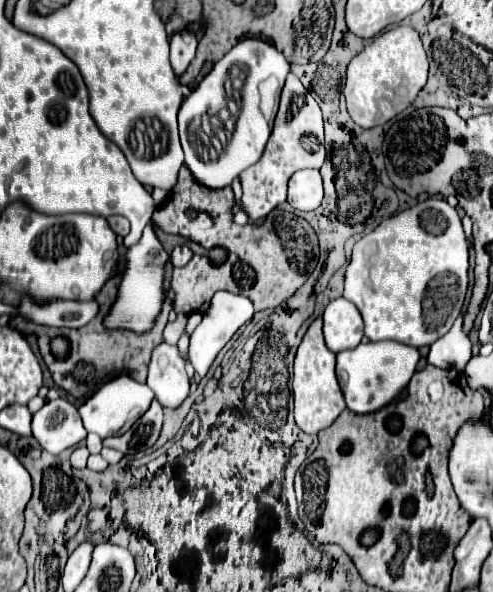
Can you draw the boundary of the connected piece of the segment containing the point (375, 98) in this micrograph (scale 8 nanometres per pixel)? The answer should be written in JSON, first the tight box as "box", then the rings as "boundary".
{"box":[342,25,428,129],"boundary":[[[398,25],[370,45],[366,45],[346,69],[346,85],[342,89],[346,107],[352,121],[364,129],[384,125],[400,111],[404,111],[418,91],[424,87],[428,77],[428,59],[418,33],[412,27]]]}

